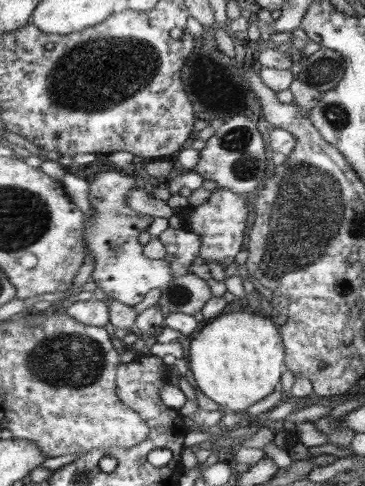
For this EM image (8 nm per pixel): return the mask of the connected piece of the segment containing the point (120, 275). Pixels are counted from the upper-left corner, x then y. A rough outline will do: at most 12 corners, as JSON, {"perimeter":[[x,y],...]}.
{"perimeter":[[131,170],[89,183],[83,241],[90,276],[111,298],[138,305],[171,280],[163,259],[141,254],[127,193]]}

